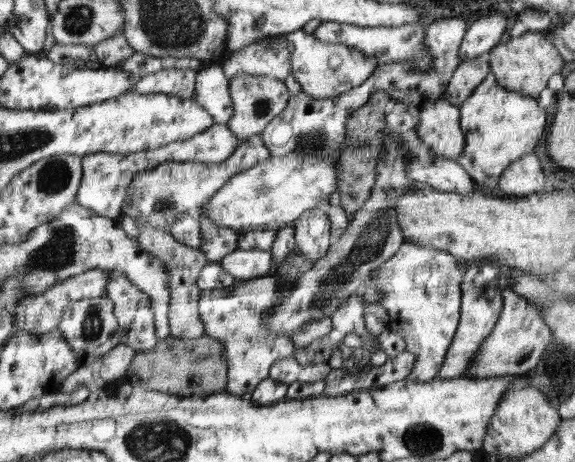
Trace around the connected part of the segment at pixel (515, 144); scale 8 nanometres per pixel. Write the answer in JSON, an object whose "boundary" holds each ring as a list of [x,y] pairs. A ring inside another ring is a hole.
{"boundary":[[[490,71],[473,94],[458,107],[465,146],[456,160],[477,184],[497,189],[501,173],[525,154],[531,154],[547,128],[545,110],[531,96],[503,88]]]}

